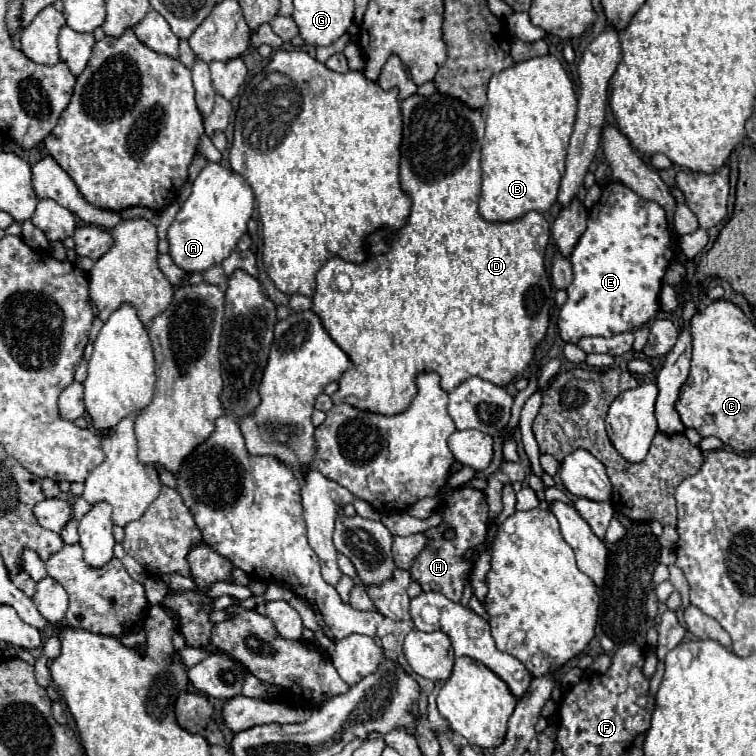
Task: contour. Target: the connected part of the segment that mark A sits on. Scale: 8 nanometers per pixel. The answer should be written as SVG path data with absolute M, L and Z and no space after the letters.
M206 162L198 178L192 182L192 194L182 204L170 230L170 256L182 270L204 272L214 264L220 264L238 244L246 232L246 224L254 212L254 192L242 174L218 164Z

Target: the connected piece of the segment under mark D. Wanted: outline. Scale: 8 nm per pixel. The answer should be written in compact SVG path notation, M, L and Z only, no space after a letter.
M434 92L432 96L420 96L412 94L406 100L400 102L402 108L402 118L404 118L404 138L402 138L402 158L400 158L400 182L402 190L410 194L412 198L412 208L406 224L400 230L376 230L366 236L368 244L368 258L362 264L352 264L346 262L338 256L330 258L320 272L316 274L316 294L314 294L314 306L312 310L320 316L326 332L334 338L334 342L350 356L354 366L342 374L338 380L340 388L332 396L332 402L348 402L358 408L366 408L370 412L378 414L400 414L408 408L410 400L416 396L416 376L426 370L434 370L442 378L442 388L446 392L452 392L458 384L472 376L480 376L496 386L506 386L512 382L524 368L530 364L534 356L536 344L546 336L548 328L548 306L550 306L550 296L552 288L546 276L546 266L544 266L544 252L550 240L550 224L540 212L528 212L518 220L512 222L488 222L478 214L478 196L480 196L480 146L484 140L484 118L482 112L476 108L470 108L462 100Z

